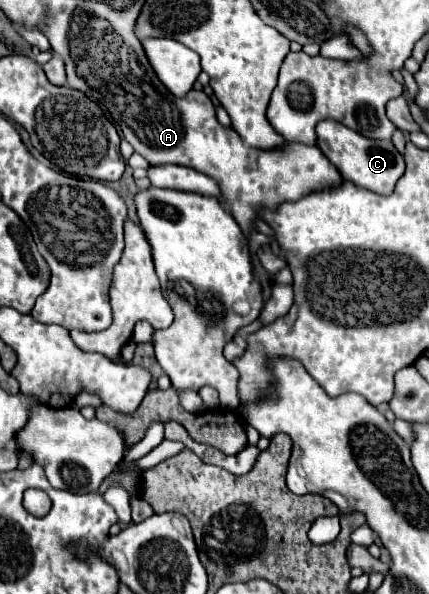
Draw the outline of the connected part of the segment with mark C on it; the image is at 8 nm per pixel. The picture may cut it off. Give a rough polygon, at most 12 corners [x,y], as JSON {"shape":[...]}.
{"shape":[[333,119],[317,147],[345,181],[391,195],[405,173],[391,139],[367,139]]}

